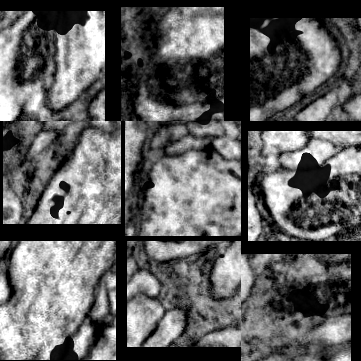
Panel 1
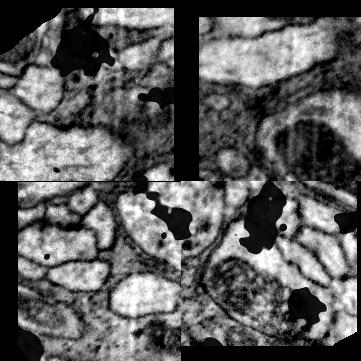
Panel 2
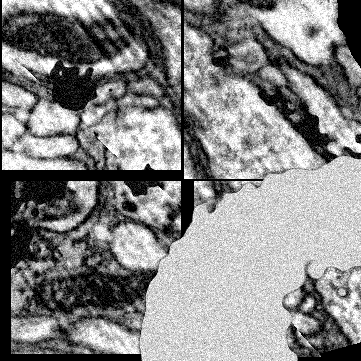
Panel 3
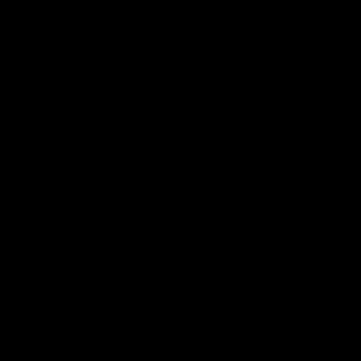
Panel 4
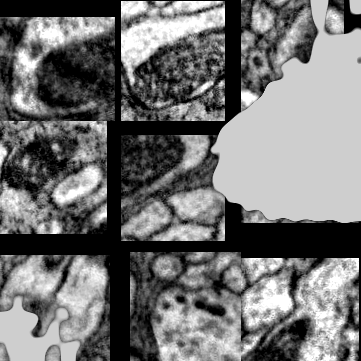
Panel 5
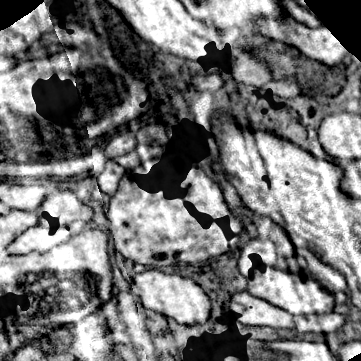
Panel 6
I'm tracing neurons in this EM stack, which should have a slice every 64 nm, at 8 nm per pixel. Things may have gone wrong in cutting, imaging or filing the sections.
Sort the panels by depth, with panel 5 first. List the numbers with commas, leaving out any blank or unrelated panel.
5, 2, 6, 1, 3

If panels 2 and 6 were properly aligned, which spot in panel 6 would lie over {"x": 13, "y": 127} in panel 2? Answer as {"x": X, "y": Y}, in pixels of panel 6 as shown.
{"x": 350, "y": 183}

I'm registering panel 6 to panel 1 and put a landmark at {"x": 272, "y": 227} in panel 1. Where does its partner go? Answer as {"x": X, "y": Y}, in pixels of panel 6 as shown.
{"x": 110, "y": 282}

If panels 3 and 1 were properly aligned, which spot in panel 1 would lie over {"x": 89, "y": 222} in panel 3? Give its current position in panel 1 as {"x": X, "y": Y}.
{"x": 292, "y": 234}

